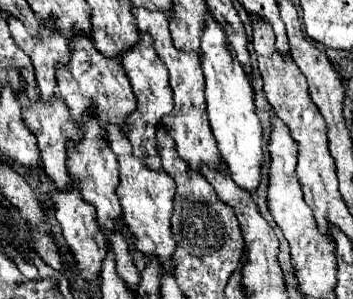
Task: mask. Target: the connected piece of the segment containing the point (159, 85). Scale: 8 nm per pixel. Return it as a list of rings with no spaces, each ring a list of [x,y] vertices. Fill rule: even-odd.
[[[140,35],[138,43],[134,47],[130,47],[130,51],[126,51],[126,55],[122,55],[122,65],[126,69],[126,75],[132,83],[134,95],[136,95],[136,111],[134,115],[126,117],[126,137],[132,143],[134,155],[144,155],[146,163],[152,169],[160,169],[160,155],[156,151],[156,127],[160,123],[160,119],[164,115],[168,115],[174,107],[172,103],[172,89],[168,85],[168,71],[164,67],[164,63],[158,59],[154,47],[152,47],[152,39],[150,35]]]

